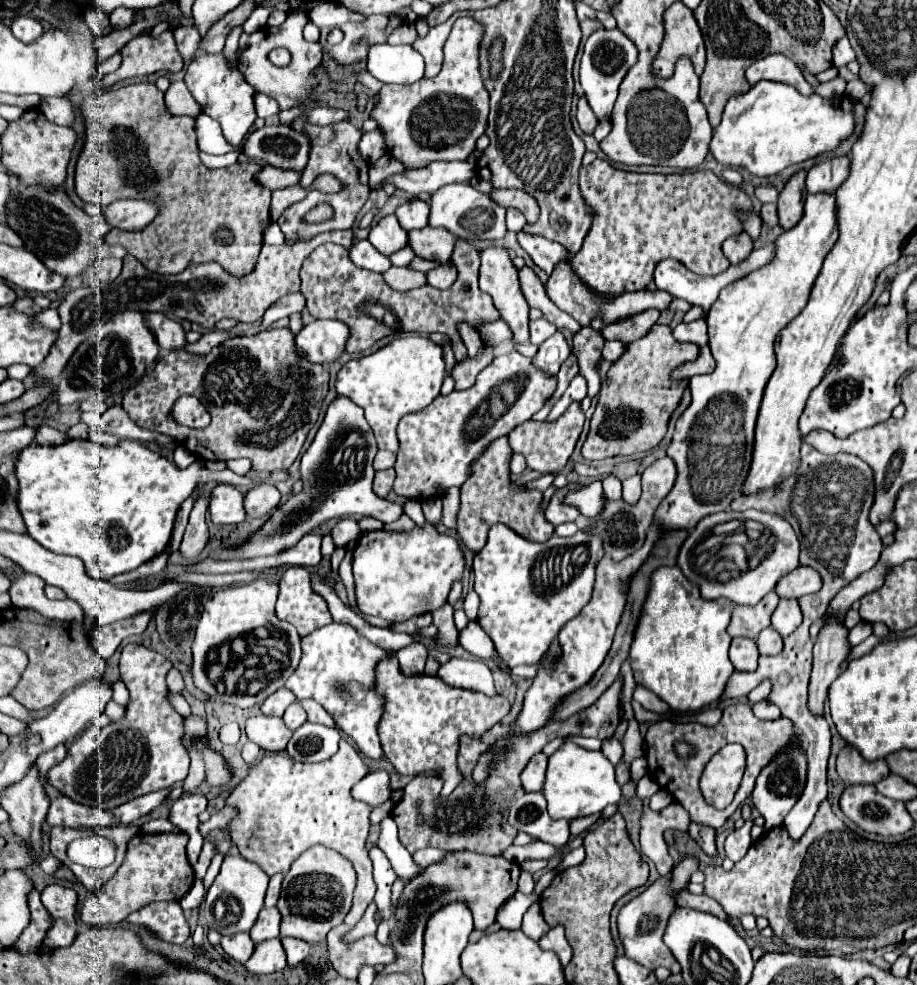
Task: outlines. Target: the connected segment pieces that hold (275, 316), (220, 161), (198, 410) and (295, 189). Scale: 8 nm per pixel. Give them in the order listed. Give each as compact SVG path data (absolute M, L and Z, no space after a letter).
M297 292L297 294L289 294L285 298L281 298L279 302L275 302L263 316L263 324L267 324L267 328L281 320L281 318L289 318L295 312L301 312L305 308L305 298Z
M239 149L231 150L223 156L211 156L211 154L205 154L201 152L201 162L207 166L207 168L225 168L225 166L231 166L238 161L240 154Z
M191 395L181 396L175 402L171 415L175 416L175 420L179 420L179 424L191 428L203 428L209 424L209 414L205 406Z
M289 186L289 188L283 188L283 190L275 190L273 200L271 200L271 220L277 220L287 206L299 202L305 194L307 194L307 190L299 188L299 186Z

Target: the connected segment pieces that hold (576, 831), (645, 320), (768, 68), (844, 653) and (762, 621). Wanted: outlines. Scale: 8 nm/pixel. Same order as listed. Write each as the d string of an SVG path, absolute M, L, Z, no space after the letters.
M601 812L599 814L593 814L593 816L585 816L585 818L575 818L570 822L570 833L573 836L581 836L583 832L587 832L591 826L595 826L599 820L601 820Z
M651 308L651 310L645 310L645 312L639 312L635 316L629 316L625 320L617 320L617 322L611 322L611 324L605 324L599 332L605 340L621 340L625 344L629 344L631 340L639 340L643 338L651 324L657 322L659 318L659 310Z
M767 56L763 60L757 60L755 64L747 68L745 78L749 86L755 86L759 80L775 80L775 82L783 82L783 84L797 88L803 96L805 94L809 96L813 92L811 84L803 78L797 64L783 56Z
M827 620L823 624L819 638L813 650L813 672L809 684L809 704L815 712L823 714L823 702L827 700L827 692L831 682L839 676L841 662L849 656L851 646L847 640L847 630L843 624L835 624Z
M771 592L755 606L735 606L727 632L733 638L745 636L745 638L755 640L761 630L771 626L771 614L777 608L777 602L779 602L779 596L775 592Z

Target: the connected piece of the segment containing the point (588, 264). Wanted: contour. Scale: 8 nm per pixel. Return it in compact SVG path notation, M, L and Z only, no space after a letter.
M597 158L593 164L581 168L579 184L581 196L595 216L583 240L583 248L571 256L571 268L589 290L603 298L615 298L625 292L647 288L655 264L663 258L675 258L699 276L717 276L725 272L729 268L729 260L723 256L721 244L729 236L743 232L743 220L737 212L753 212L751 198L741 188L725 184L711 170L681 172L671 176L635 174L617 170L607 160Z

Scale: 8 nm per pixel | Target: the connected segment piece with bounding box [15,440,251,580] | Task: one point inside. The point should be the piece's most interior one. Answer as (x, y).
(114, 507)

